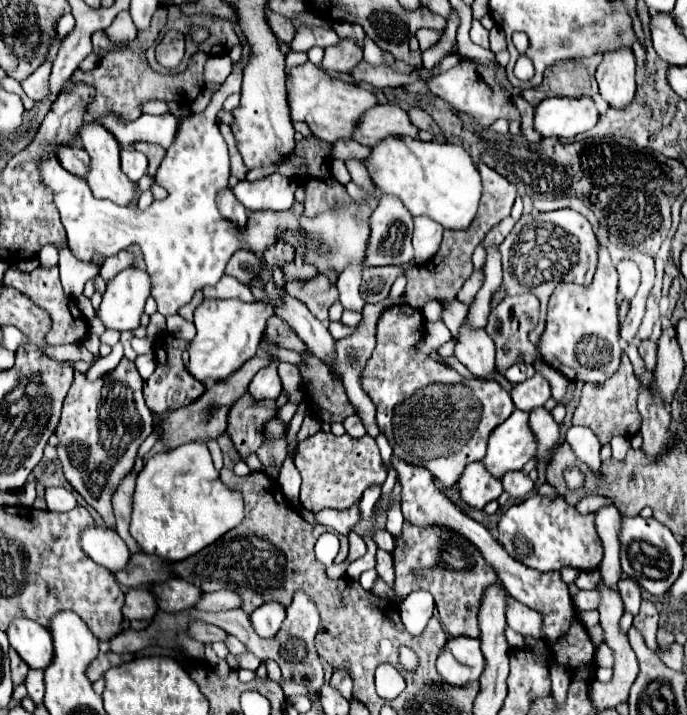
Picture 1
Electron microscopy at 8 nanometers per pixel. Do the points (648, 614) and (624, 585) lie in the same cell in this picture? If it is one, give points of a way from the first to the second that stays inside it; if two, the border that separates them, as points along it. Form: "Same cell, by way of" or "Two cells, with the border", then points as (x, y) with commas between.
Two cells, with the border (634, 615), (636, 615), (639, 612), (641, 601), (643, 601), (645, 597)

